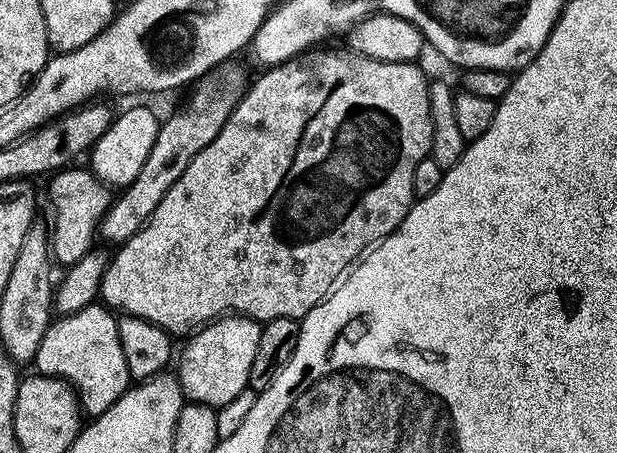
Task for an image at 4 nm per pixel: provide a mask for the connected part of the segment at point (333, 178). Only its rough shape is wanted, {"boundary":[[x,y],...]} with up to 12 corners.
{"boundary":[[416,63],[246,87],[99,295],[304,318],[415,203]]}

